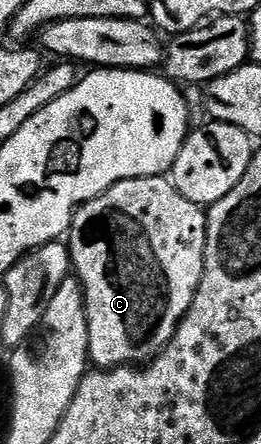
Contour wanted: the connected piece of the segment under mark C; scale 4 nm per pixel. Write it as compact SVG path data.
M151 175L137 179L123 179L114 184L106 193L94 197L88 203L82 203L76 208L72 217L72 226L68 228L66 242L68 251L72 254L72 265L75 278L84 284L84 300L88 314L88 342L89 360L97 368L111 369L113 367L126 367L129 365L147 365L157 359L168 347L180 323L192 307L196 294L200 289L200 282L204 276L204 258L206 257L206 237L208 236L208 217L205 208L198 206L194 201L182 197L178 193L175 183L164 175Z

